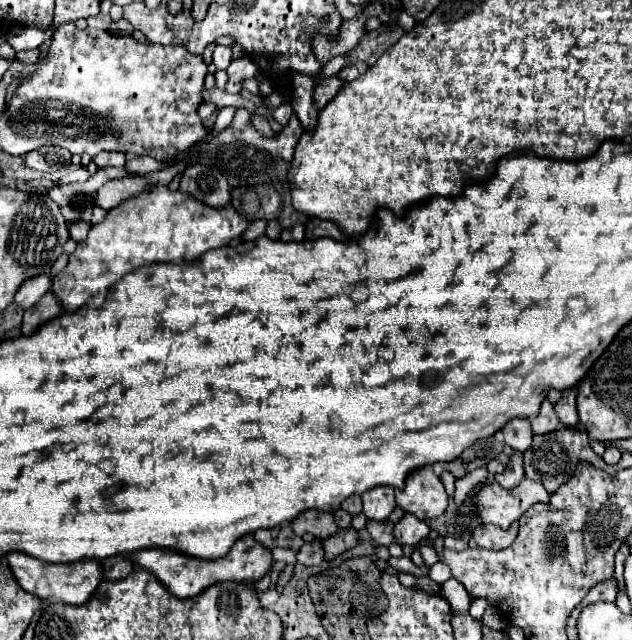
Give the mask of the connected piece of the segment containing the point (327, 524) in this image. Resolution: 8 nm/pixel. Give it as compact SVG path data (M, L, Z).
M311 509L311 511L305 511L301 513L295 521L293 521L293 531L297 535L303 535L303 533L313 533L317 539L325 539L325 537L331 537L333 533L337 533L337 525L335 525L335 519L331 513L325 513L325 511L317 511L317 509Z

